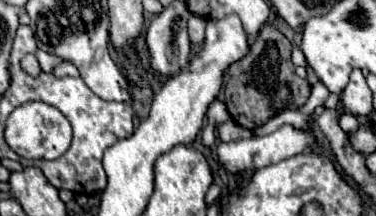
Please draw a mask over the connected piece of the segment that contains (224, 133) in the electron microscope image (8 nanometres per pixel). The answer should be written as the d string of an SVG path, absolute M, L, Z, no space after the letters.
M227 120L227 122L219 124L219 126L217 126L217 132L219 132L219 139L222 142L230 142L253 136L251 130L247 130L247 128L243 128L243 126L235 124L233 120Z

